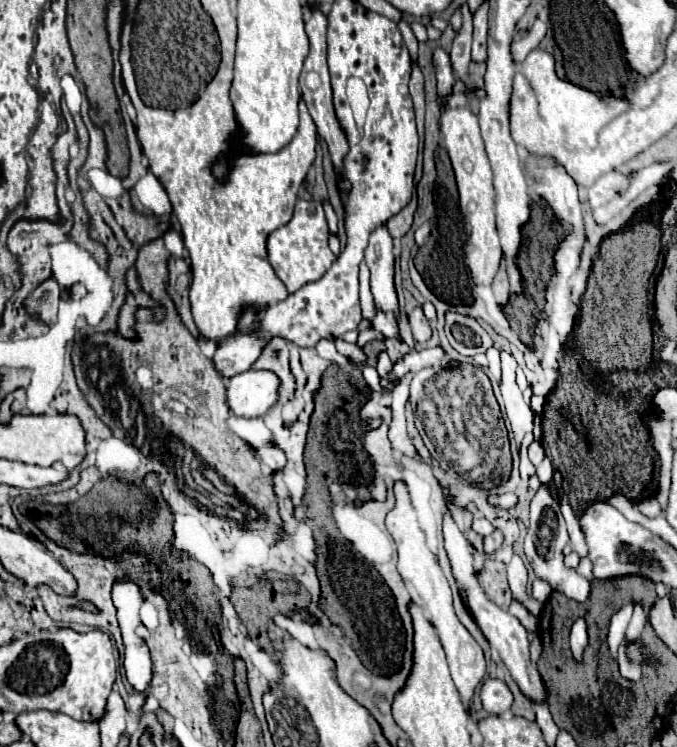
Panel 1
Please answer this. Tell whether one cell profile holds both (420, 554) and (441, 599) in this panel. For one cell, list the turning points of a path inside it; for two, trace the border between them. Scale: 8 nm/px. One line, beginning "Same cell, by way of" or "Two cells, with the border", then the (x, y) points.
Same cell, by way of (441, 598)

